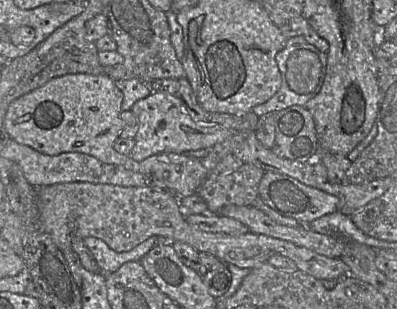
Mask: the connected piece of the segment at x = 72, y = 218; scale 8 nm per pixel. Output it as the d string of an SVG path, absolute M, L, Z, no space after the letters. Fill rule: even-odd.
M69 182L38 187L36 189L36 199L44 230L51 236L62 256L65 247L72 246L73 237L81 239L85 237L100 238L114 251L125 252L133 249L151 236L162 236L170 242L184 242L198 252L208 252L227 265L234 264L241 268L252 269L266 262L273 255L282 255L292 259L299 270L318 280L343 278L349 274L348 266L340 258L320 255L290 241L250 231L244 234L231 235L199 230L186 222L180 211L178 197L166 189L150 186L123 187L110 184L92 184L90 182Z

